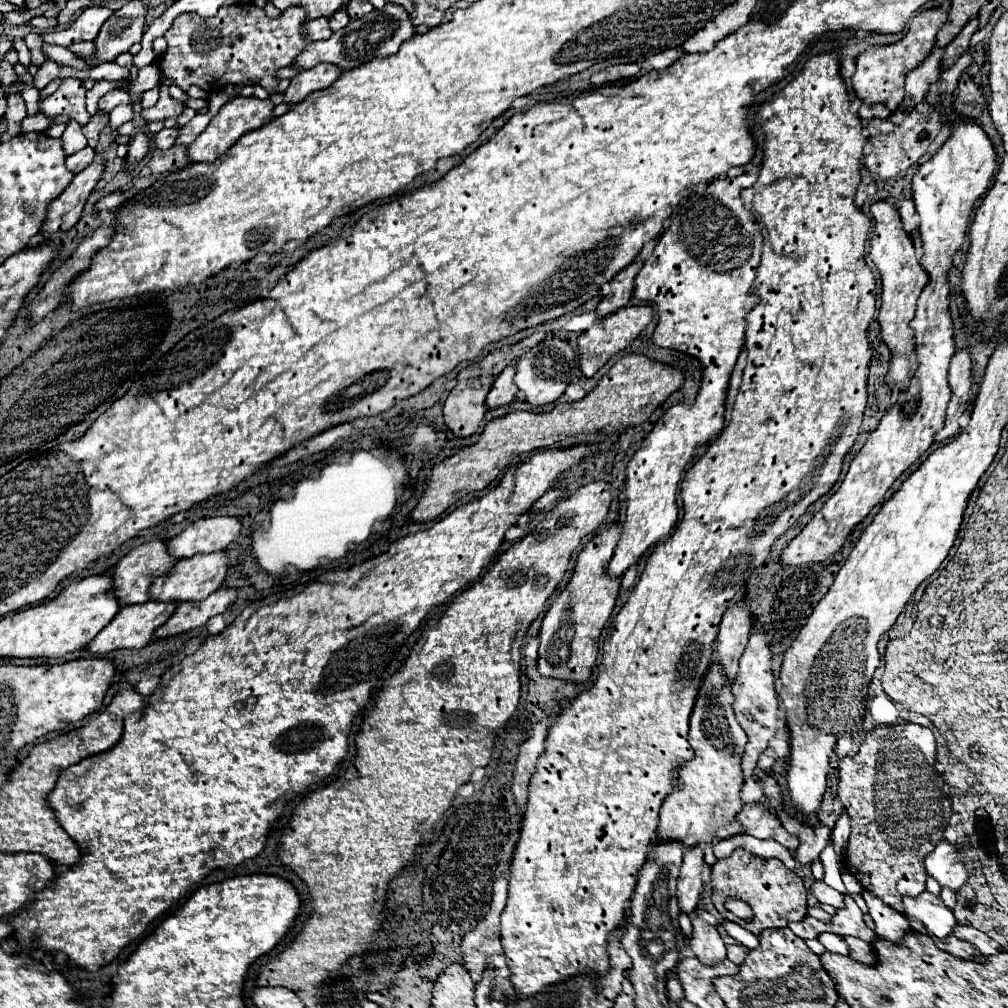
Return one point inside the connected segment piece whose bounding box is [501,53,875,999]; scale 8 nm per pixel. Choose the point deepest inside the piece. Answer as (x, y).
(610, 758)

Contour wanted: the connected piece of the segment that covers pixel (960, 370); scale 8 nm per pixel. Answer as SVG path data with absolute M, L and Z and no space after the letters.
M967 349L957 351L955 357L951 359L949 387L951 387L953 395L947 405L947 421L945 421L945 427L935 435L935 443L943 443L959 431L957 421L967 407L969 389L971 389L971 355Z

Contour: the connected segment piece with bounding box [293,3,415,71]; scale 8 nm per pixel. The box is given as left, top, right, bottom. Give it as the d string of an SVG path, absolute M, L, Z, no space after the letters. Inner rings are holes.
M387 3L381 11L375 9L357 21L349 21L347 27L333 33L327 41L307 43L305 51L301 51L301 55L295 59L293 65L301 71L307 71L319 63L331 63L343 71L349 71L359 67L361 63L371 61L373 57L385 57L389 53L395 53L401 47L401 43L409 41L413 35L415 35L415 29L411 27L411 19L405 13L405 9Z

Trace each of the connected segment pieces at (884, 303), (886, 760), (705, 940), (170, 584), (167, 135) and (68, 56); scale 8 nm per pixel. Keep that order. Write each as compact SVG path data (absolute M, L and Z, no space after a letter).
M877 201L871 205L871 217L875 221L873 231L871 231L871 259L875 267L881 273L881 309L879 309L879 325L881 325L881 337L885 345L891 351L891 365L885 377L885 383L891 389L905 391L909 387L909 381L913 379L915 373L915 335L913 329L909 327L909 321L915 317L915 307L917 299L923 291L923 287L929 283L927 273L917 261L913 241L905 235L899 219L899 211L889 205L887 201Z
M903 723L903 725L877 725L873 727L865 741L861 743L859 747L859 753L853 755L853 757L843 757L839 761L839 799L841 803L845 805L845 811L851 819L851 837L849 837L849 845L847 845L847 851L845 851L845 857L847 857L847 865L849 865L849 873L857 877L857 881L867 889L871 891L873 895L877 895L879 899L883 899L887 905L891 905L893 909L897 909L899 913L903 913L903 897L917 897L921 895L921 891L925 891L925 879L927 879L927 871L925 871L925 855L931 853L935 849L935 845L941 841L943 837L943 831L949 823L949 817L951 817L951 799L949 799L949 791L947 791L947 783L941 779L941 773L935 769L935 737L933 737L933 731L927 729L927 727L921 727L921 725L915 725L915 723Z
M697 915L691 917L693 923L693 937L689 941L695 957L707 965L717 965L725 959L725 943L719 937L717 927L705 923Z
M215 551L209 555L195 555L193 559L181 559L167 575L157 577L149 587L151 601L181 603L181 601L203 601L213 591L217 591L227 575L229 555L225 551Z
M165 127L165 129L161 129L161 131L155 135L153 143L155 143L157 149L169 149L169 147L173 147L175 139L177 139L177 129L175 129L175 127L171 127L171 129Z
M43 45L43 53L47 55L47 59L59 63L59 65L69 65L69 67L75 67L75 69L87 69L87 65L77 59L75 53L71 53L67 47L61 47L61 45Z

